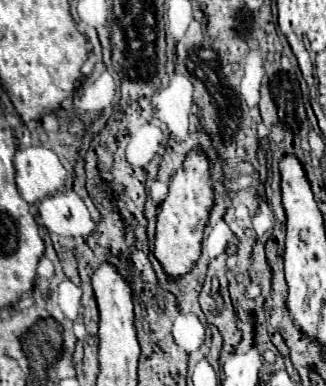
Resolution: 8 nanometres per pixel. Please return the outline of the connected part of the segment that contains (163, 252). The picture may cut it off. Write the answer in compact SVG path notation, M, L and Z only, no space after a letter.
M190 152L184 164L170 180L170 192L160 206L156 236L154 236L154 256L158 258L164 274L168 274L168 282L174 278L186 276L200 258L200 242L202 232L208 222L208 210L212 206L212 188L208 182L210 162L206 156L198 152Z

